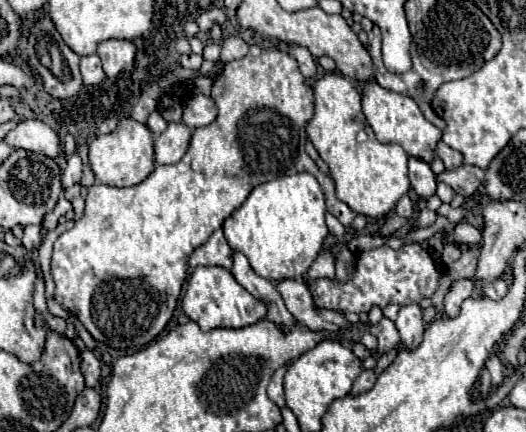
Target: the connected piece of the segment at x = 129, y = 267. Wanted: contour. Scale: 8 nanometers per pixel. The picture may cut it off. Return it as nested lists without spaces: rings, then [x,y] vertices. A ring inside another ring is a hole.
[[[252,44],[244,58],[232,60],[222,68],[214,80],[210,98],[218,106],[218,116],[212,124],[194,130],[180,162],[156,164],[146,180],[128,188],[114,188],[96,182],[88,188],[82,218],[54,242],[50,262],[50,274],[56,284],[54,298],[64,310],[76,314],[92,338],[102,344],[120,350],[138,350],[166,328],[186,280],[188,256],[204,244],[210,234],[248,198],[250,190],[262,182],[284,174],[314,174],[324,190],[326,210],[346,228],[352,226],[356,214],[336,198],[332,178],[322,174],[306,154],[306,126],[314,116],[314,90],[290,54]]]

